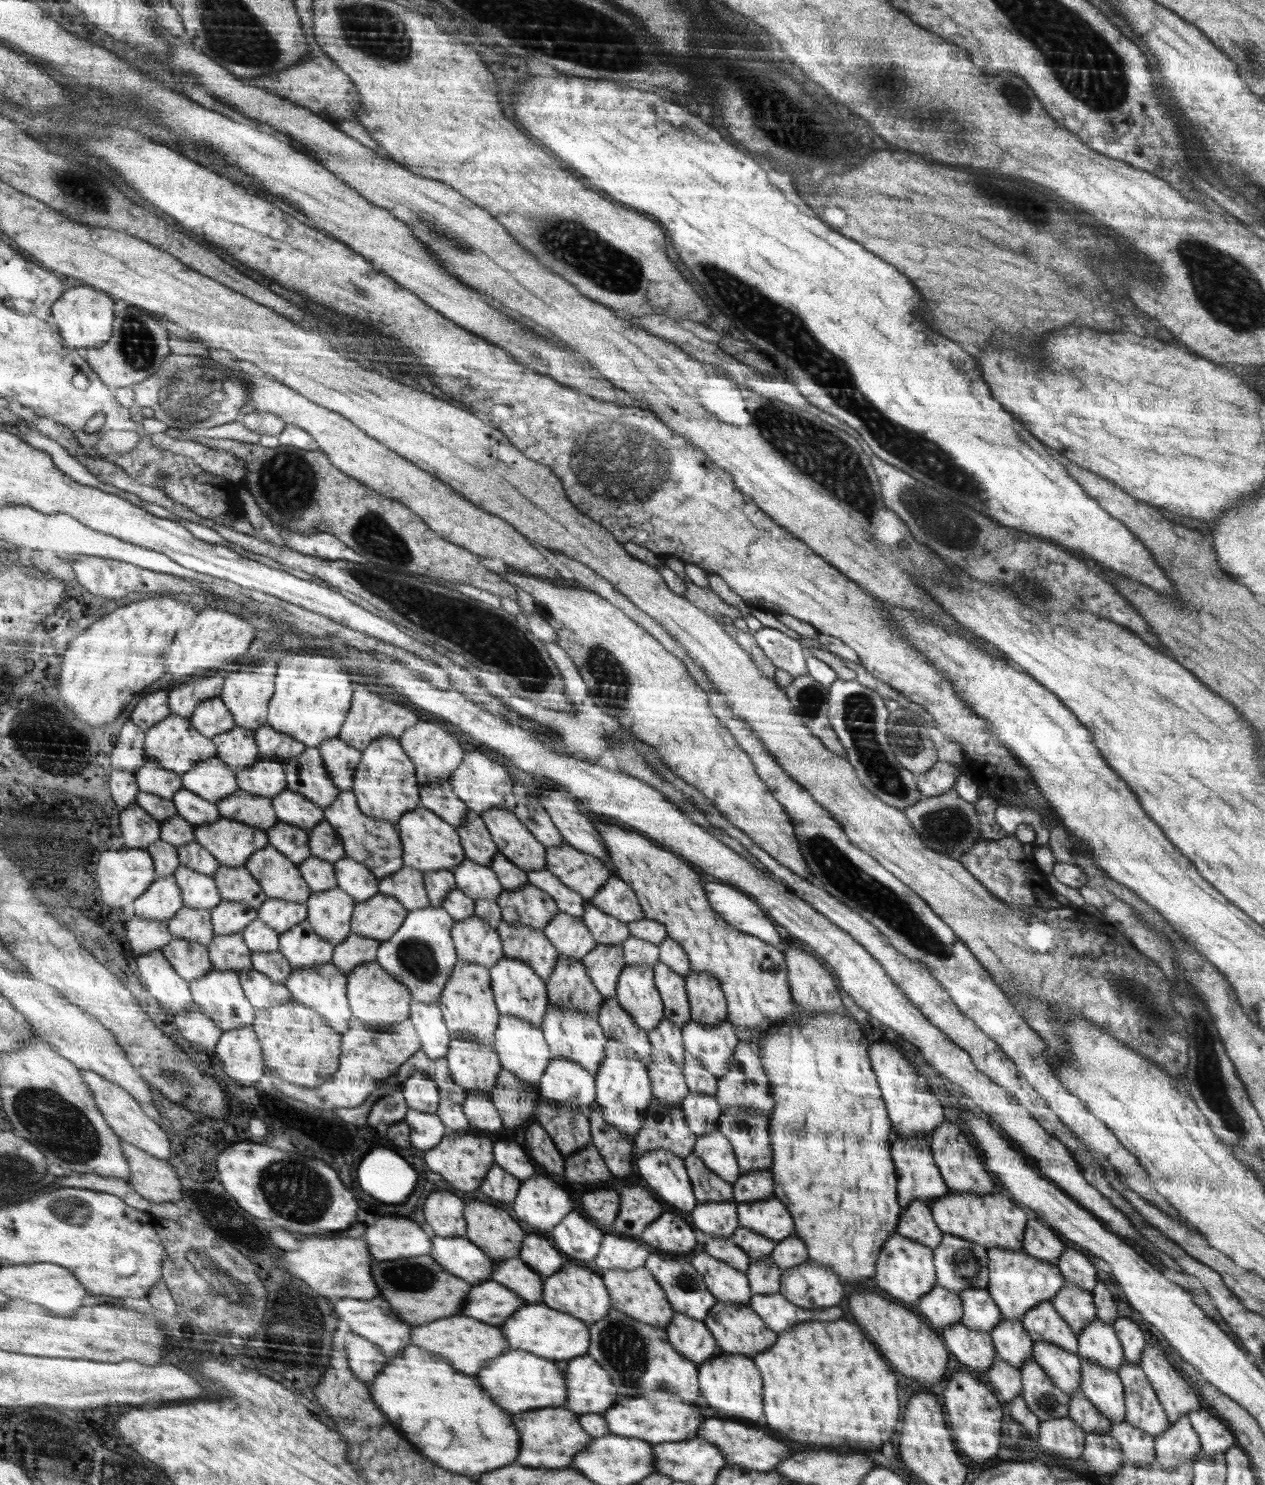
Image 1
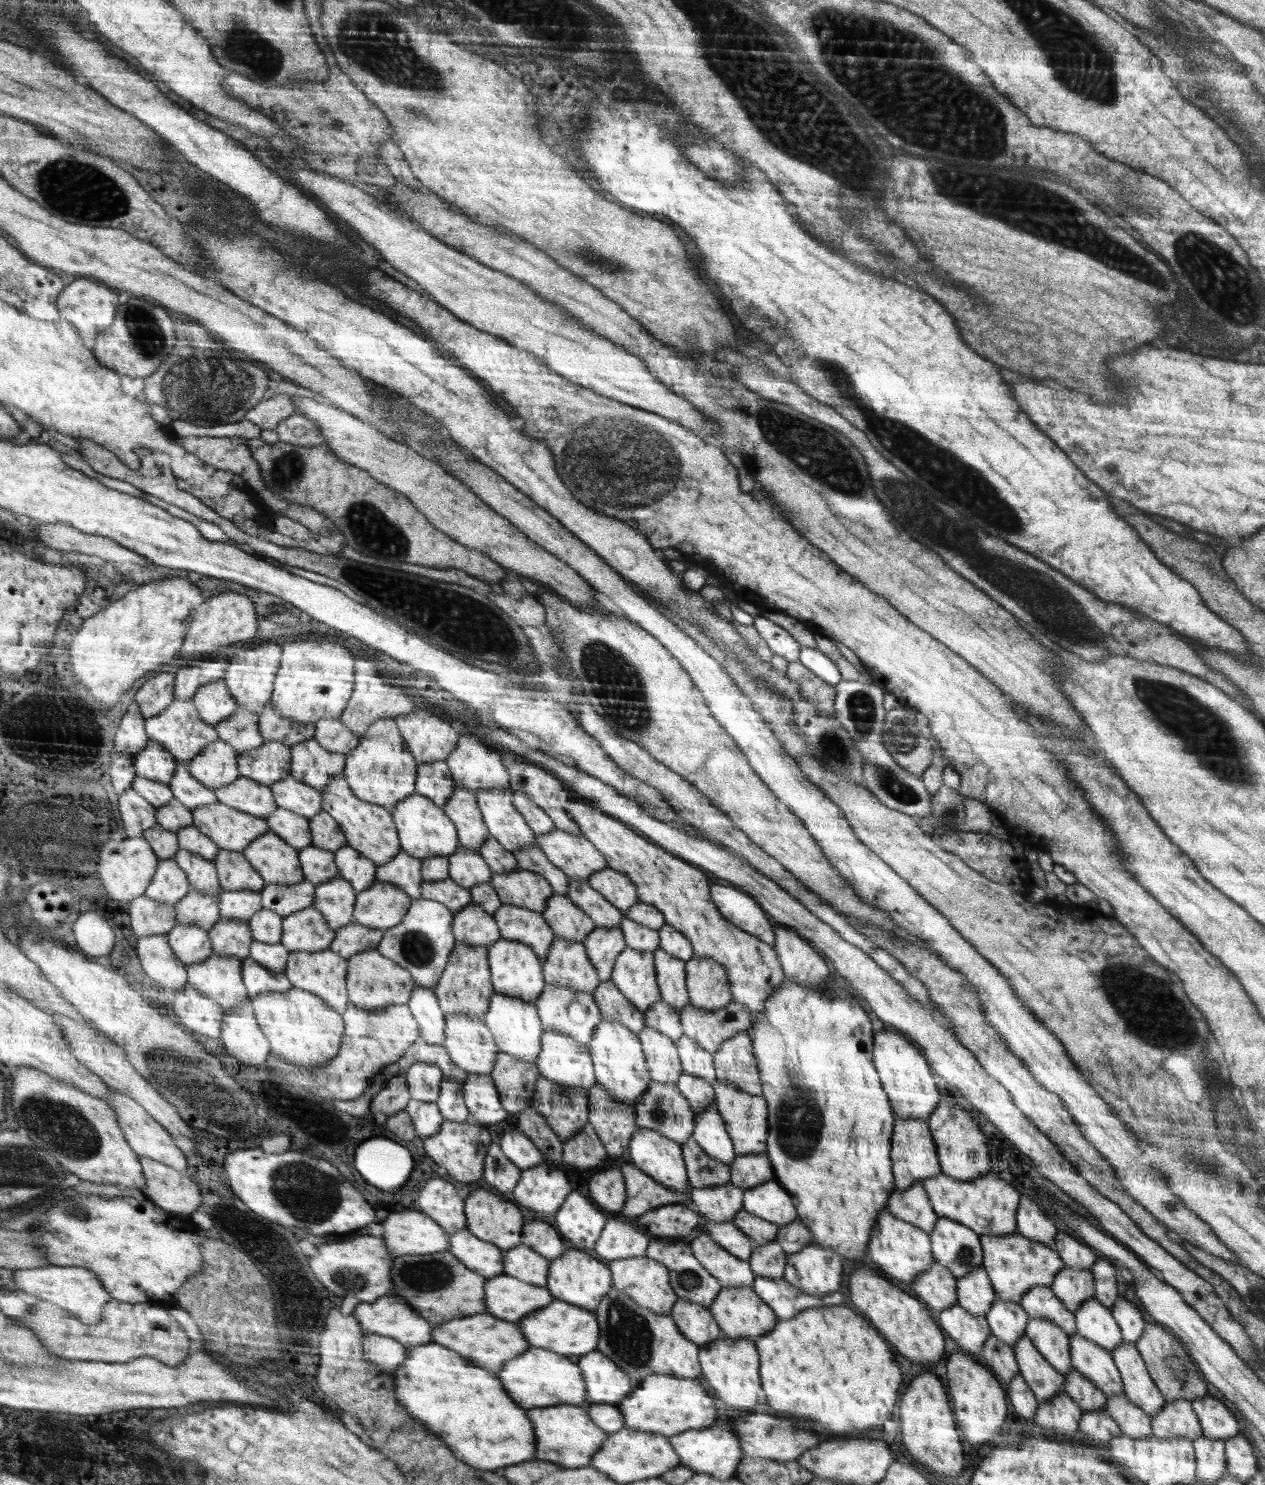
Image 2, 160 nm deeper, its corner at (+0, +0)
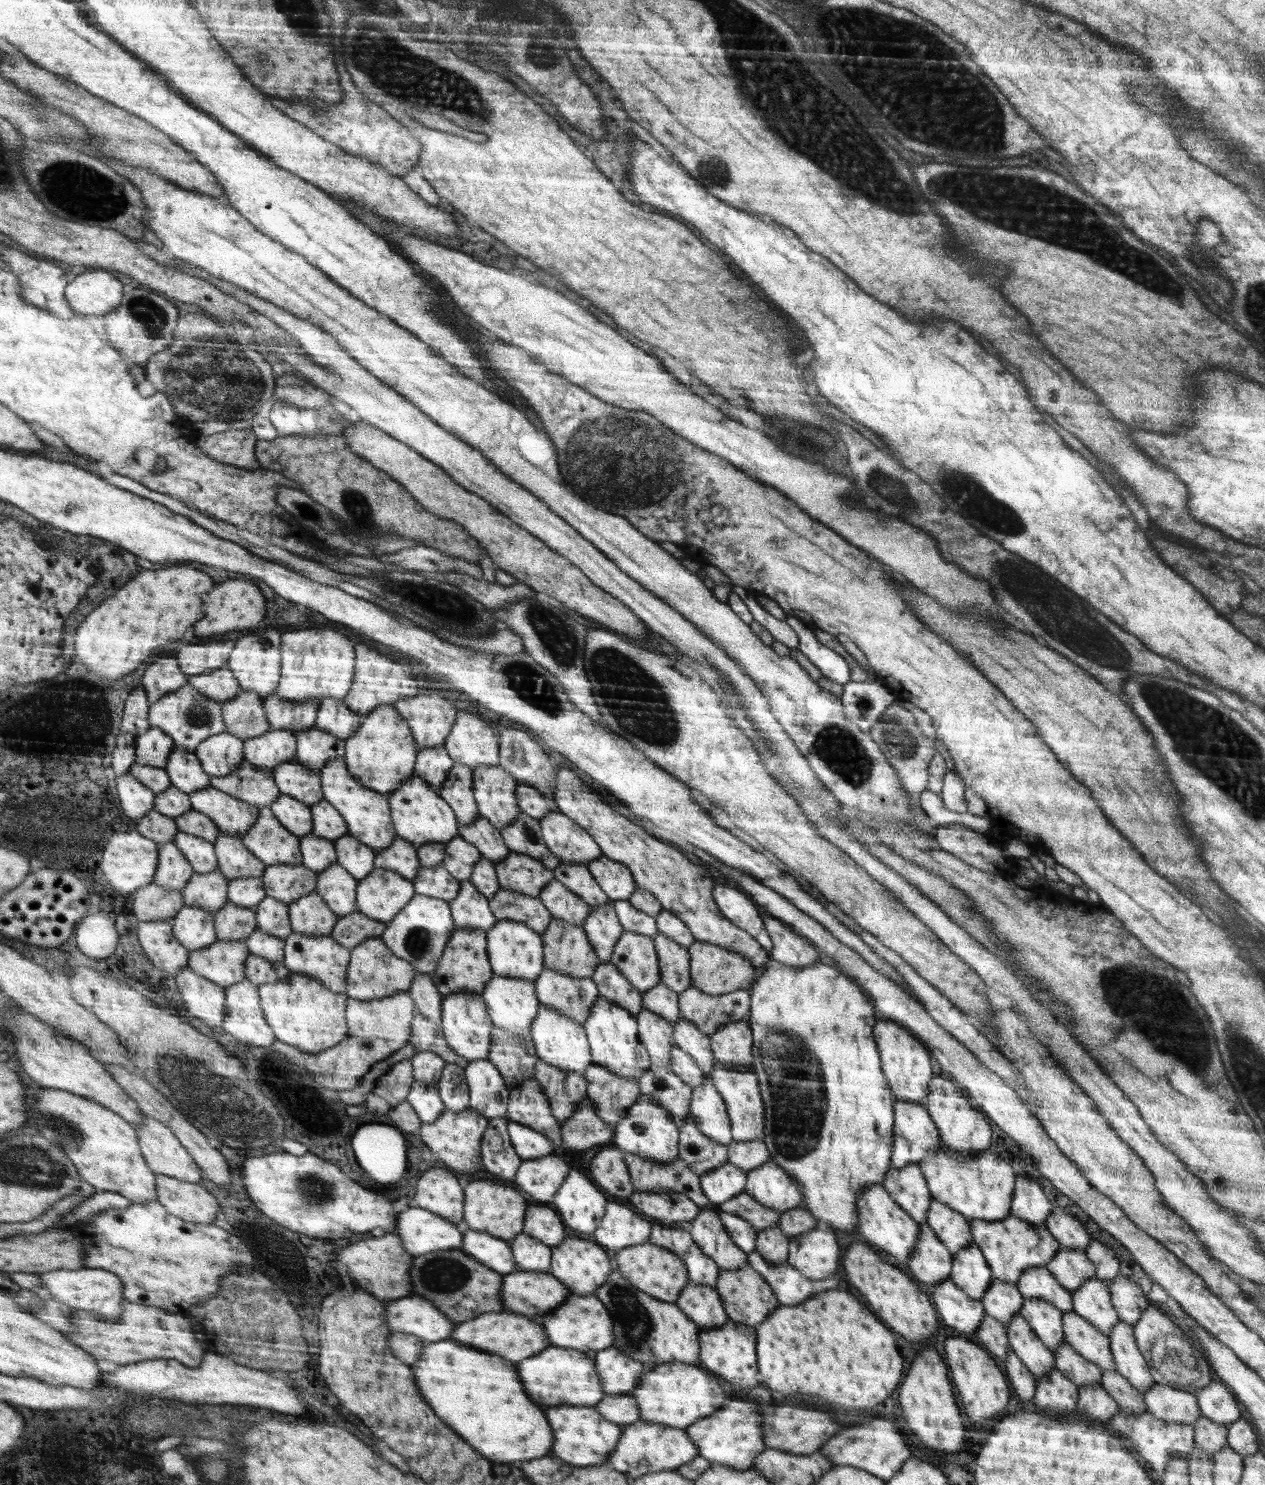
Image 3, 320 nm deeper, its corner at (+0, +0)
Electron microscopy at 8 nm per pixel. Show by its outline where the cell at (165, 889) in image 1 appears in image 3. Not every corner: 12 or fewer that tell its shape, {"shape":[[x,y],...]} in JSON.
{"shape":[[176,842],[160,846],[155,880],[184,892],[197,872]]}

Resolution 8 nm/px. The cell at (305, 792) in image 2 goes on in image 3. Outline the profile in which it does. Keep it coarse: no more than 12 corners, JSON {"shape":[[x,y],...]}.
{"shape":[[295,756],[272,776],[280,794],[309,807],[323,799],[321,774]]}

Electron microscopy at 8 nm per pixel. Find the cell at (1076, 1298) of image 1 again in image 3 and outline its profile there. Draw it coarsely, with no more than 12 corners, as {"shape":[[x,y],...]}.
{"shape":[[1060,1247],[1046,1267],[1071,1294],[1095,1276],[1080,1249]]}

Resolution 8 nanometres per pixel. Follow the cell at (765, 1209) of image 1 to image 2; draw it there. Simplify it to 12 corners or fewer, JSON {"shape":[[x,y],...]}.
{"shape":[[772,1178],[743,1191],[743,1208],[779,1228],[794,1198]]}

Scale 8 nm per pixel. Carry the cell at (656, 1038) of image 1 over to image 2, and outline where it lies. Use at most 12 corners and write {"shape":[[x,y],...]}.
{"shape":[[661,998],[643,1015],[646,1027],[676,1042],[679,1012]]}

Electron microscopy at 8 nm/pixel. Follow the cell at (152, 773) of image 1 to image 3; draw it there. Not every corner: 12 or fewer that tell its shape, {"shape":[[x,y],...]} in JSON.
{"shape":[[162,727],[137,739],[137,762],[167,768],[176,746]]}

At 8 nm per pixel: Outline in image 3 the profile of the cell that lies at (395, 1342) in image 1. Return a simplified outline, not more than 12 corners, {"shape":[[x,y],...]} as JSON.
{"shape":[[416,1294],[384,1302],[394,1332],[448,1339],[455,1323]]}

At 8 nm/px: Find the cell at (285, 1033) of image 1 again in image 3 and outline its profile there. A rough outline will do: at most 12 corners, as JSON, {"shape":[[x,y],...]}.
{"shape":[[290,972],[259,986],[275,1037],[316,1054],[348,1033],[348,995]]}

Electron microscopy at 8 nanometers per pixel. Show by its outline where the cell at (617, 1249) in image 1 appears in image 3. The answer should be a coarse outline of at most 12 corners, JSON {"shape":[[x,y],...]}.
{"shape":[[613,1200],[592,1239],[610,1250],[642,1244],[650,1222]]}

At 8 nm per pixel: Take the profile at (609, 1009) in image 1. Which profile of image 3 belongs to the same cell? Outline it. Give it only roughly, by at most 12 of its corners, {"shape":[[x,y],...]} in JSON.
{"shape":[[610,961],[591,978],[600,997],[635,1017],[642,994]]}

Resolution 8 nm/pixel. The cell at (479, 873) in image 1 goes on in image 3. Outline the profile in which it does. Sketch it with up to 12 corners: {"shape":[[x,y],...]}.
{"shape":[[461,837],[446,846],[443,866],[456,880],[471,878],[480,852]]}

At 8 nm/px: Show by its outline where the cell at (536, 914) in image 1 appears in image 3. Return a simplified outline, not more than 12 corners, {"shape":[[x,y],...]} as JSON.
{"shape":[[511,852],[495,864],[500,890],[538,897],[555,880]]}

